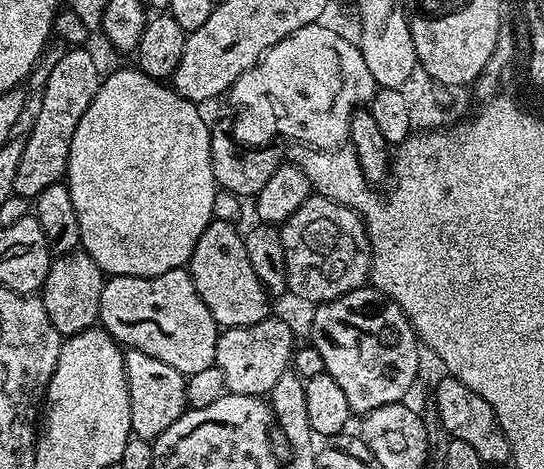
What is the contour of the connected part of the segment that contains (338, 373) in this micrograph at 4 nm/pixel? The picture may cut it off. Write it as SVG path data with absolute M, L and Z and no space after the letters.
M364 286L352 288L343 296L318 305L311 316L310 343L314 344L317 354L321 354L324 372L329 373L333 382L341 386L352 413L366 414L381 406L398 404L411 387L416 387L418 378L418 350L420 341L409 318L384 292Z

